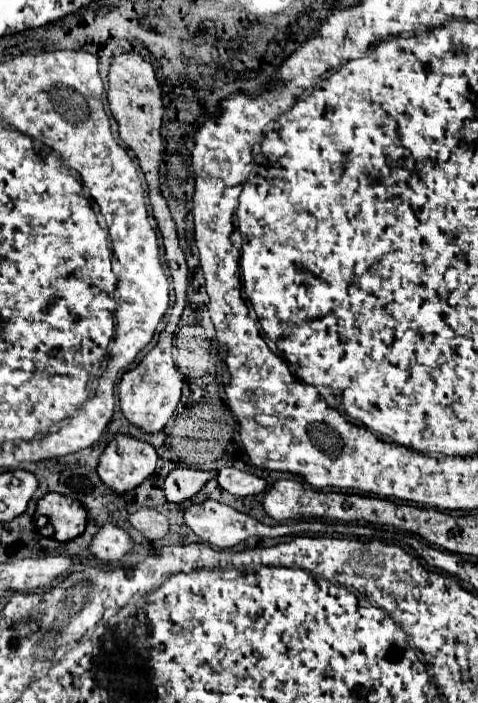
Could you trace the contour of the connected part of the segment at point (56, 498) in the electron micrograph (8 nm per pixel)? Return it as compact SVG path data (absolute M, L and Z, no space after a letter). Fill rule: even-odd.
M45 494L37 502L33 520L39 524L41 518L47 518L47 522L37 530L41 536L67 542L83 534L87 512L77 500L63 494Z

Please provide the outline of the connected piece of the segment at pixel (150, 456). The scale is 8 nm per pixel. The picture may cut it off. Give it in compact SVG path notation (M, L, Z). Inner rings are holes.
M121 434L101 454L97 474L109 490L121 496L147 480L155 472L155 464L157 454L151 444Z

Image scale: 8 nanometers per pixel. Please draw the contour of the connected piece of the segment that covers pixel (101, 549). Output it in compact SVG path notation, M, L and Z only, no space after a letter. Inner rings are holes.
M107 524L99 528L99 532L95 534L89 546L89 552L101 562L115 562L115 560L121 560L125 554L133 552L133 540L125 530L113 524Z

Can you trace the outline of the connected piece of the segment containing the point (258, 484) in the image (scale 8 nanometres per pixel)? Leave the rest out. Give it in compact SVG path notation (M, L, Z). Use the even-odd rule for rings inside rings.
M229 466L219 470L217 480L223 490L227 490L229 494L239 496L239 498L253 496L253 494L259 494L265 490L265 480L261 480L255 474L249 474L249 472L237 470L237 468L229 468Z

